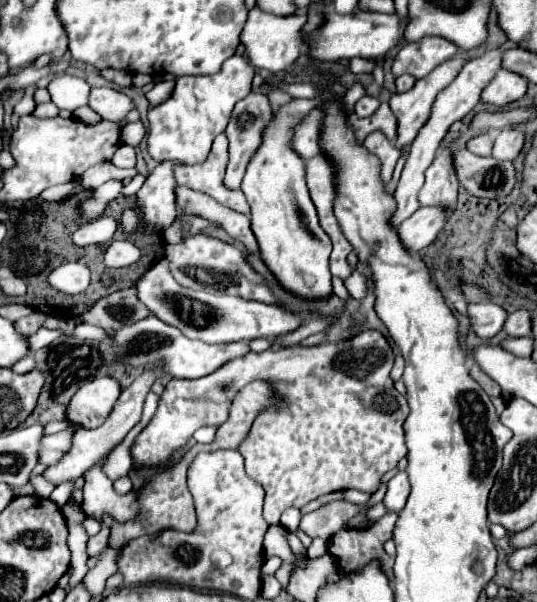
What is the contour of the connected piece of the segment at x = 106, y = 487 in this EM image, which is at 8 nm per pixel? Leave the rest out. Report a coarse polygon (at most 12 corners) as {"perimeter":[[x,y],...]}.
{"perimeter":[[108,454],[84,476],[86,518],[138,518],[138,494],[118,494],[102,472]]}

